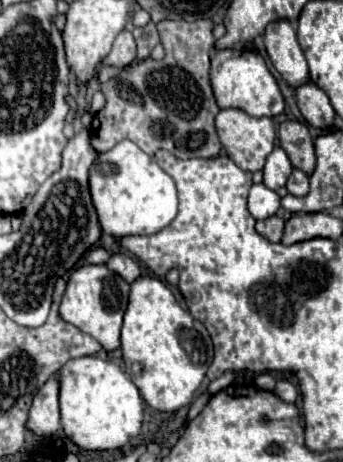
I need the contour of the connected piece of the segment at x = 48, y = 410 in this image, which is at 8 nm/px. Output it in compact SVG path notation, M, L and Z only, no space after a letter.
M58 376L50 378L42 390L34 396L30 416L26 422L26 428L34 434L48 436L54 434L60 428L60 404L58 404L58 394L60 394L60 382Z

